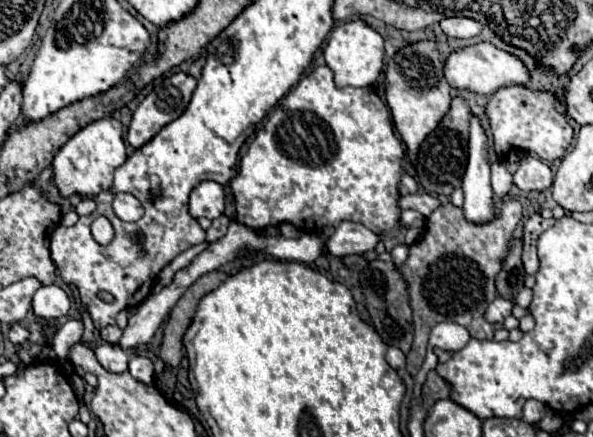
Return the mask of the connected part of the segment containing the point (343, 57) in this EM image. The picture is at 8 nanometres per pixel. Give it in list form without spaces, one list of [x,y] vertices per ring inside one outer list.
[[[357,18],[357,20],[349,20],[341,26],[335,26],[329,34],[327,46],[323,50],[325,62],[327,66],[333,70],[335,74],[335,82],[337,86],[369,86],[377,80],[381,68],[383,68],[383,36],[365,20]]]

